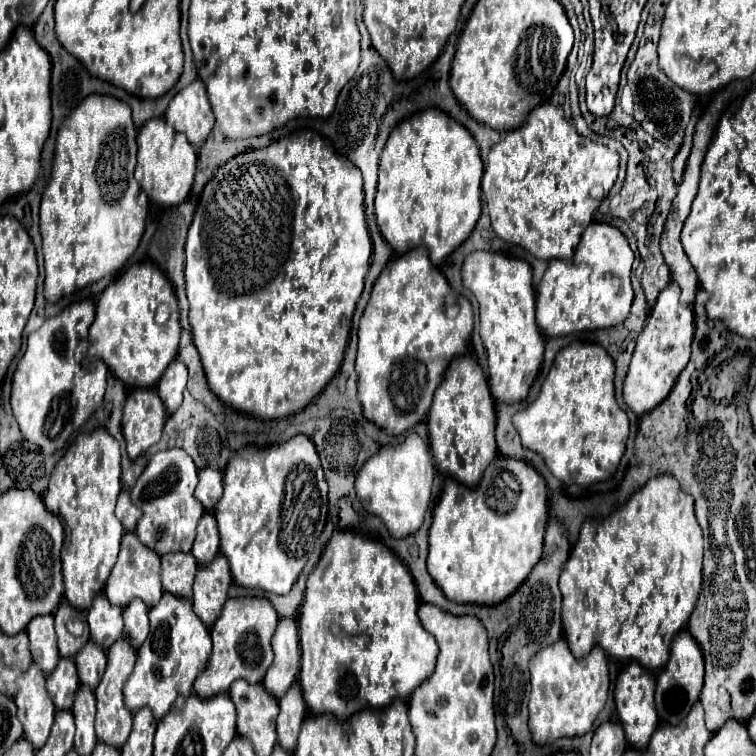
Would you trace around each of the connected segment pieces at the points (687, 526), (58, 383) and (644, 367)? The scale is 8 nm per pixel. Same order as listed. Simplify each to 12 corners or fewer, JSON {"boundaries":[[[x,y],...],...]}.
{"boundaries":[[[672,474],[586,520],[560,574],[564,638],[648,670],[702,588]],[[96,304],[28,336],[10,398],[24,438],[60,450],[102,404]],[[670,282],[624,380],[638,418],[660,406],[690,360],[692,310]]]}

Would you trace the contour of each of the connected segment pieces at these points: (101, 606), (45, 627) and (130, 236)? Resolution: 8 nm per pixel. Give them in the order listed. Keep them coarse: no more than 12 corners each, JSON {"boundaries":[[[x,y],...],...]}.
{"boundaries":[[[94,596],[90,638],[108,650],[122,636],[122,608]],[[52,614],[34,616],[26,632],[32,660],[50,674],[58,664]],[[130,106],[60,126],[40,204],[44,296],[118,272],[148,196]]]}

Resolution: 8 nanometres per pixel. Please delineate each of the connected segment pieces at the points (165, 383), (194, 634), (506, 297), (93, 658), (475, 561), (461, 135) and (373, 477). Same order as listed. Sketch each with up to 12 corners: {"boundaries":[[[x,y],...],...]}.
{"boundaries":[[[174,360],[158,382],[158,394],[176,412],[188,382],[188,368]],[[164,592],[124,684],[156,720],[212,652],[192,602]],[[472,252],[488,384],[520,402],[540,370],[532,268]],[[90,642],[76,654],[78,678],[96,688],[106,654]],[[496,456],[444,482],[428,574],[452,602],[516,592],[540,560],[548,490]],[[438,108],[378,164],[376,222],[434,266],[474,230],[484,166]],[[408,434],[356,476],[356,496],[394,538],[422,526],[434,462]]]}

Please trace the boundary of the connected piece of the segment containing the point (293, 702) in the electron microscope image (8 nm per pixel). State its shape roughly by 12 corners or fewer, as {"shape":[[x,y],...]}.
{"shape":[[298,682],[278,700],[278,744],[294,752],[306,716]]}

